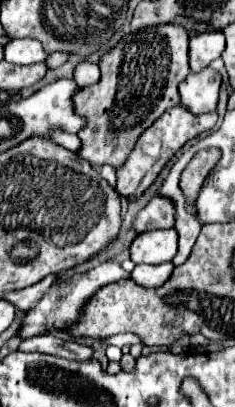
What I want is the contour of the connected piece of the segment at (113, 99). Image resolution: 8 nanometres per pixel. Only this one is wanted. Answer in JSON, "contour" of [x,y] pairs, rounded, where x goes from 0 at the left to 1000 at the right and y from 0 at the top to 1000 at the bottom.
{"contour":[[[732,57],[630,66],[587,81],[553,81],[468,130],[434,135],[417,160],[434,174],[434,194],[409,209],[357,214],[323,233],[323,278],[357,278],[357,287],[374,287],[374,307],[332,327],[332,337],[349,346],[340,386],[383,396],[391,405],[460,400],[477,410],[511,410],[528,400],[528,391],[545,386],[545,376],[562,371],[579,337],[596,337],[596,327],[613,317],[630,317],[630,307],[647,307],[647,297],[664,297],[664,287],[681,287],[706,268],[766,253],[757,204],[783,199],[791,184],[809,179],[800,81],[783,66],[732,61]]]}

